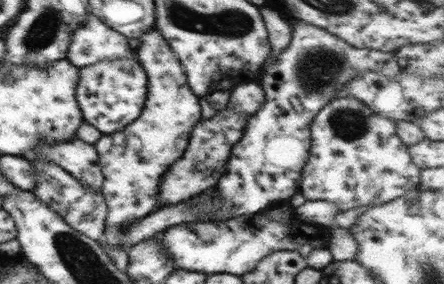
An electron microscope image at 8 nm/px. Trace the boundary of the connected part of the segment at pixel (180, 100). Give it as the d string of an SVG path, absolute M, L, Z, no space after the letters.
M153 26L139 38L141 44L136 50L137 60L148 75L145 109L133 125L127 125L119 133L103 135L94 144L104 175L102 193L108 208L105 243L127 253L131 246L123 244L122 233L135 221L161 209L161 176L183 155L191 129L203 118L200 97L189 89L183 67L158 27Z

